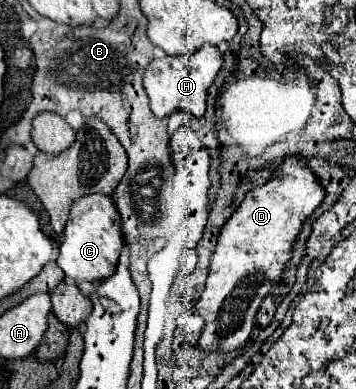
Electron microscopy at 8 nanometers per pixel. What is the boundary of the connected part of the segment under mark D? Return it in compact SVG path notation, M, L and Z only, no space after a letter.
M295 156L285 158L269 182L245 196L221 230L211 258L207 286L197 302L197 314L205 320L205 330L199 340L201 350L233 352L247 342L255 328L255 316L263 298L273 292L273 282L277 284L281 280L305 220L321 206L323 198L325 190L319 184L319 178L309 170L303 158Z

